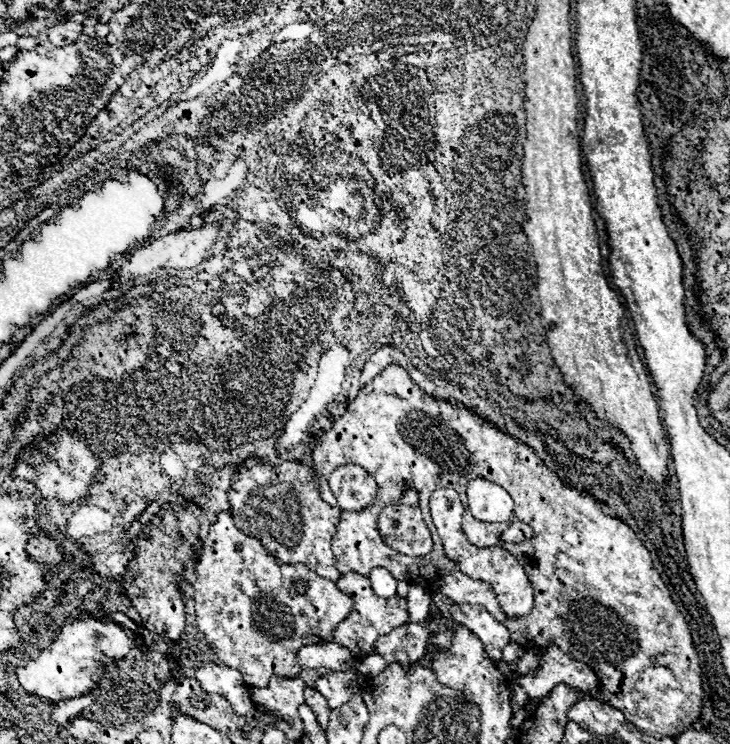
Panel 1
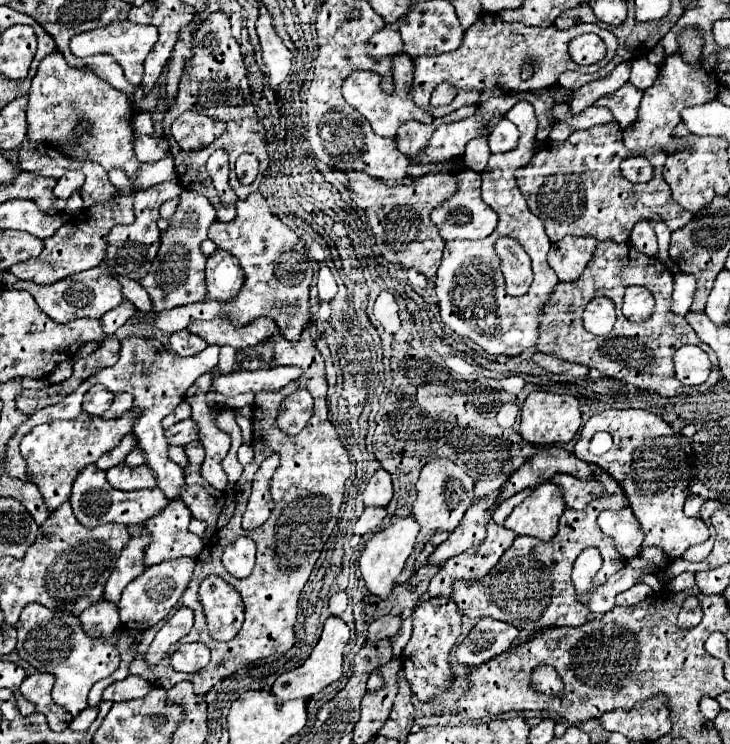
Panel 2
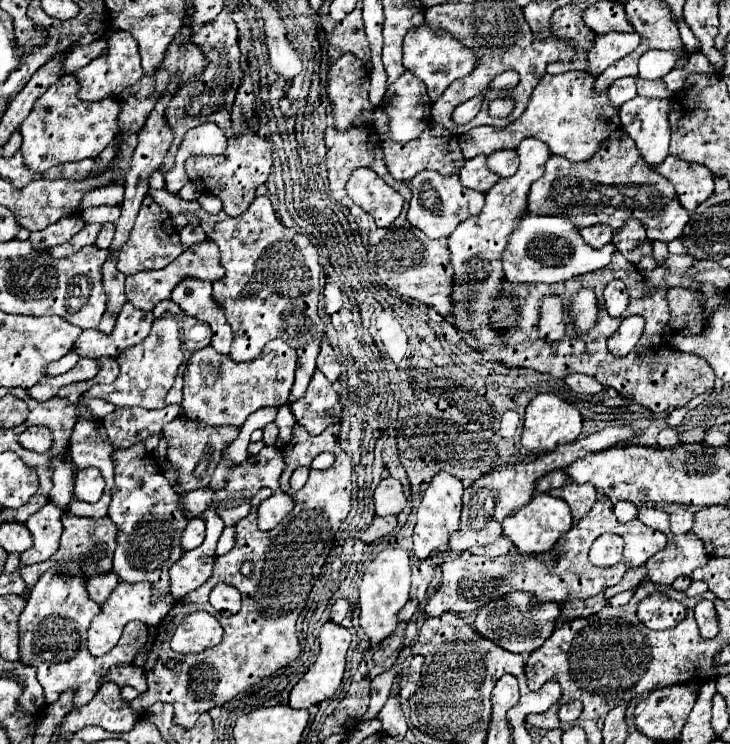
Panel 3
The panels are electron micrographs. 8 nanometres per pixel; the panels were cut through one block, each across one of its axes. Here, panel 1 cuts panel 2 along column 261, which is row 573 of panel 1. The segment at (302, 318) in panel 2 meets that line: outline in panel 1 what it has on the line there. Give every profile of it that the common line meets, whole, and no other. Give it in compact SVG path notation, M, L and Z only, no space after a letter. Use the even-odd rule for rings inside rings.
M228 510L216 514L216 522L210 526L204 538L202 558L196 564L194 600L196 600L196 626L212 646L216 656L226 664L242 672L244 682L250 686L266 686L270 678L296 678L302 666L296 662L300 646L324 644L332 640L332 632L350 610L354 600L336 588L336 582L318 576L306 564L282 564L266 552L266 548L250 536L244 536L234 524Z

